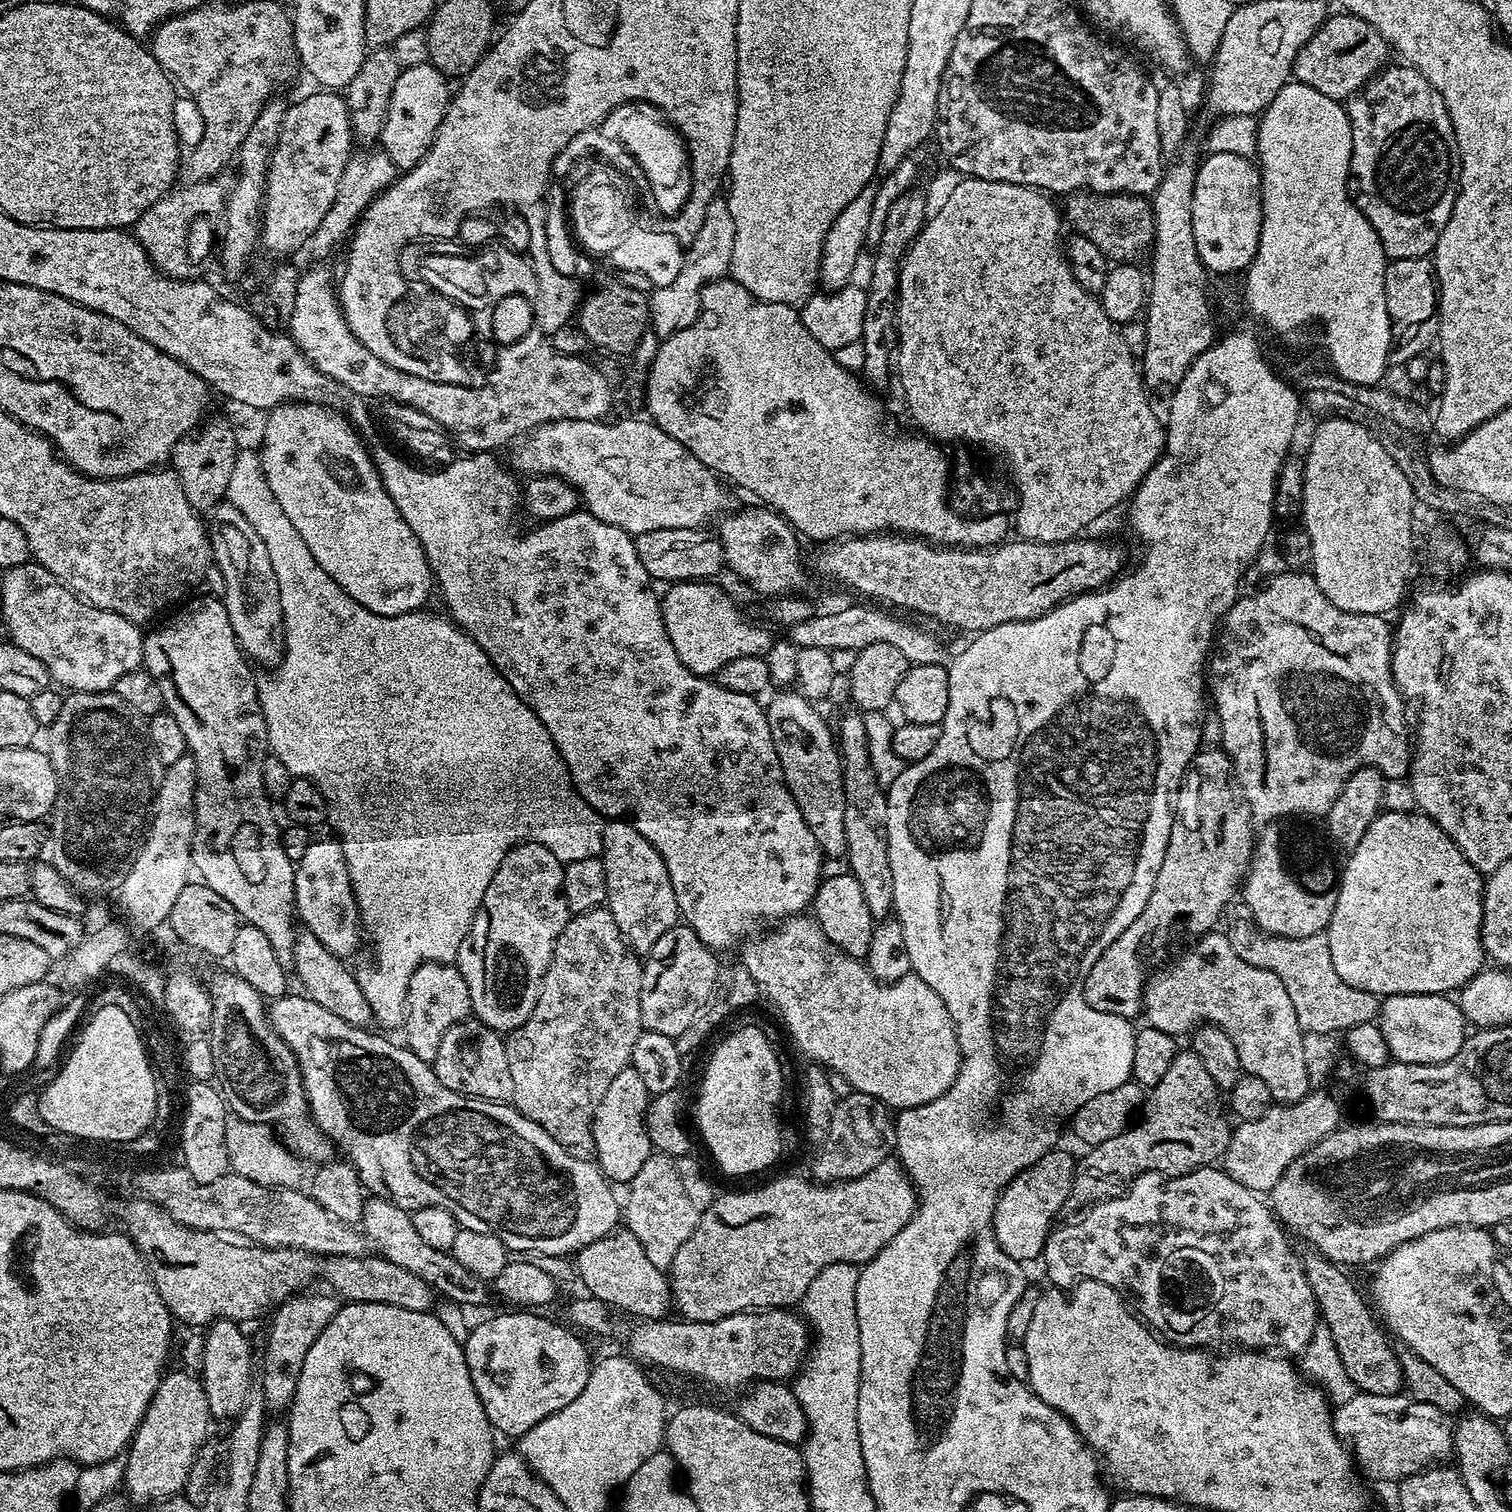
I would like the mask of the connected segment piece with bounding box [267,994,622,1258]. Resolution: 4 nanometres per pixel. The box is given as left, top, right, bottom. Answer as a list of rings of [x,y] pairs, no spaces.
[[[289,994],[271,1001],[267,1005],[268,1020],[272,1029],[288,1043],[296,1060],[300,1064],[300,1073],[304,1079],[304,1089],[308,1095],[308,1110],[312,1114],[312,1120],[320,1127],[321,1132],[328,1137],[333,1145],[336,1144],[345,1152],[347,1159],[360,1176],[360,1182],[373,1197],[389,1200],[392,1204],[405,1208],[413,1213],[422,1206],[442,1206],[442,1210],[450,1210],[460,1227],[478,1230],[482,1234],[494,1234],[494,1238],[502,1238],[502,1242],[512,1254],[535,1254],[536,1256],[571,1257],[581,1252],[592,1242],[598,1242],[600,1238],[606,1238],[612,1232],[617,1231],[622,1220],[622,1204],[612,1191],[613,1185],[600,1172],[599,1164],[591,1159],[579,1160],[579,1155],[570,1154],[569,1149],[563,1148],[538,1122],[526,1118],[521,1112],[508,1102],[495,1100],[478,1100],[474,1096],[463,1096],[454,1090],[446,1090],[442,1082],[438,1082],[436,1072],[431,1063],[418,1054],[411,1052],[403,1043],[391,1044],[379,1031],[372,1032],[368,1028],[359,1028],[350,1022],[342,1022],[338,1014],[330,1014],[330,1010],[318,1006],[318,1002],[309,1000],[307,995]]]

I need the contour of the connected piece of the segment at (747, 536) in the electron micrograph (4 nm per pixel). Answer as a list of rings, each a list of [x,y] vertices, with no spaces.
[[[767,506],[755,507],[736,512],[733,516],[725,515],[719,521],[718,539],[727,571],[732,571],[738,579],[745,580],[754,591],[764,596],[779,598],[803,593],[808,576],[804,573],[804,560],[800,557],[801,541],[797,533],[779,512]]]

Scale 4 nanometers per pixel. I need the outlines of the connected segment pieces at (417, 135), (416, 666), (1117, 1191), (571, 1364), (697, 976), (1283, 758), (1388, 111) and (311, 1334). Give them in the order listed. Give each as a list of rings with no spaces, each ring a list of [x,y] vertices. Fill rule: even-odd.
[[[430,62],[405,67],[400,73],[398,82],[394,82],[390,106],[386,110],[378,144],[400,170],[418,166],[420,159],[430,150],[438,134],[438,126],[442,126],[442,118],[448,109],[450,99],[448,84],[449,77],[443,76]]]
[[[241,447],[236,453],[234,471],[230,473],[230,486],[226,497],[227,503],[242,510],[242,518],[254,526],[258,538],[266,542],[268,566],[274,570],[274,578],[278,578],[278,594],[282,602],[284,615],[284,660],[274,669],[276,680],[261,679],[256,685],[256,693],[260,699],[260,709],[266,722],[268,742],[267,751],[290,770],[294,778],[303,778],[311,782],[322,794],[324,805],[328,807],[327,823],[336,827],[346,864],[350,874],[352,889],[356,895],[356,905],[360,907],[360,919],[366,929],[366,936],[372,939],[372,956],[376,965],[372,972],[359,973],[358,979],[366,1002],[370,1002],[372,1019],[381,1029],[403,1029],[404,1003],[410,986],[410,974],[418,970],[426,958],[440,958],[443,952],[454,954],[462,946],[462,938],[470,930],[474,922],[474,914],[480,908],[482,898],[486,894],[486,886],[490,886],[490,878],[498,870],[502,858],[517,844],[531,842],[546,846],[558,858],[561,864],[578,862],[582,858],[594,858],[604,851],[605,821],[572,787],[572,779],[568,776],[568,767],[562,762],[546,726],[514,694],[510,682],[502,678],[502,674],[490,662],[490,658],[482,651],[467,632],[460,631],[447,615],[435,616],[429,610],[407,612],[401,616],[379,616],[366,606],[358,606],[350,594],[338,586],[314,562],[314,554],[310,554],[310,546],[302,542],[302,534],[294,530],[294,522],[286,518],[286,510],[278,506],[278,498],[274,498],[274,490],[270,490],[270,482],[266,482],[263,462],[259,451]]]
[[[1191,1050],[1177,1051],[1162,1082],[1147,1093],[1135,1123],[1122,1134],[1091,1145],[1087,1154],[1079,1157],[1072,1178],[1071,1207],[1084,1210],[1101,1200],[1121,1196],[1143,1172],[1185,1176],[1195,1168],[1219,1161],[1228,1148],[1230,1135],[1229,1117],[1226,1112],[1224,1117],[1223,1111],[1221,1093],[1206,1066]]]
[[[536,1310],[504,1311],[508,1312],[500,1312],[469,1331],[467,1340],[463,1341],[464,1357],[470,1370],[470,1378],[474,1382],[474,1390],[478,1390],[482,1410],[486,1410],[486,1418],[493,1429],[501,1437],[504,1435],[519,1438],[538,1426],[542,1418],[558,1414],[562,1406],[574,1402],[574,1398],[578,1398],[578,1394],[586,1390],[594,1360],[593,1357],[588,1357],[587,1346],[579,1340],[581,1337],[571,1327],[563,1323],[555,1324],[554,1321],[540,1316],[544,1314]]]
[[[680,922],[666,930],[666,934],[654,942],[643,961],[640,1009],[644,1028],[673,1038],[683,1034],[684,1030],[690,1030],[690,1022],[698,1009],[705,1005],[722,969],[720,964],[716,965],[716,959],[717,953],[708,948],[687,924]]]
[[[1284,570],[1281,576],[1276,576],[1261,592],[1256,592],[1253,596],[1247,594],[1241,595],[1234,602],[1234,606],[1225,614],[1223,621],[1218,629],[1218,635],[1214,640],[1214,647],[1210,653],[1210,659],[1206,665],[1206,688],[1210,693],[1210,704],[1216,707],[1216,716],[1220,719],[1220,740],[1222,751],[1230,757],[1232,761],[1232,774],[1234,777],[1235,787],[1238,789],[1239,795],[1245,804],[1253,821],[1268,820],[1264,822],[1280,822],[1285,818],[1283,816],[1320,816],[1327,817],[1330,806],[1334,806],[1334,798],[1338,798],[1338,794],[1342,790],[1342,786],[1350,778],[1350,774],[1354,774],[1359,768],[1377,768],[1377,770],[1389,780],[1402,780],[1409,775],[1412,766],[1412,754],[1414,751],[1413,741],[1410,739],[1410,720],[1408,724],[1408,712],[1406,701],[1400,695],[1400,691],[1396,688],[1396,683],[1392,677],[1392,642],[1394,639],[1393,629],[1388,628],[1387,619],[1384,616],[1375,616],[1374,614],[1350,614],[1346,610],[1338,610],[1338,606],[1334,606],[1334,602],[1330,602],[1330,598],[1326,598],[1326,594],[1322,594],[1322,590],[1318,586],[1318,582],[1311,574],[1304,570]]]
[[[1385,67],[1373,76],[1347,101],[1346,111],[1352,127],[1348,194],[1370,226],[1374,226],[1389,261],[1419,256],[1428,258],[1435,253],[1446,222],[1450,222],[1456,193],[1460,191],[1460,151],[1442,94],[1422,78],[1418,69],[1392,67]]]
[[[305,1290],[291,1296],[271,1313],[272,1325],[268,1328],[268,1341],[264,1344],[264,1361],[258,1364],[258,1383],[265,1394],[265,1402],[269,1409],[284,1408],[291,1405],[294,1394],[298,1390],[298,1378],[302,1374],[302,1362],[306,1362],[306,1354],[310,1346],[326,1330],[326,1326],[334,1318],[336,1311],[342,1307],[335,1295],[324,1290]]]

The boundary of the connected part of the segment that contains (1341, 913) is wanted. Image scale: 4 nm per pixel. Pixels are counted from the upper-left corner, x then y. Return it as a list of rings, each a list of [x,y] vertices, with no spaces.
[[[1381,811],[1379,816],[1370,822],[1366,834],[1362,834],[1362,842],[1347,853],[1348,861],[1342,864],[1340,873],[1340,889],[1336,897],[1334,914],[1326,929],[1330,959],[1334,962],[1334,970],[1338,970],[1338,978],[1346,982],[1346,986],[1354,986],[1358,990],[1366,990],[1378,997],[1405,996],[1406,994],[1452,994],[1469,984],[1482,971],[1486,964],[1486,953],[1482,942],[1482,914],[1484,913],[1485,877],[1470,862],[1466,862],[1466,854],[1458,850],[1458,846],[1429,816],[1407,812],[1394,814]]]

